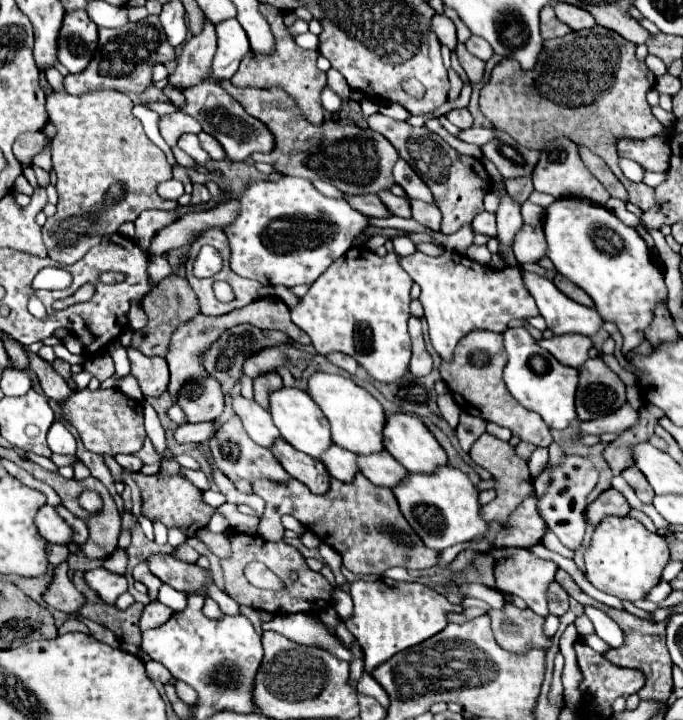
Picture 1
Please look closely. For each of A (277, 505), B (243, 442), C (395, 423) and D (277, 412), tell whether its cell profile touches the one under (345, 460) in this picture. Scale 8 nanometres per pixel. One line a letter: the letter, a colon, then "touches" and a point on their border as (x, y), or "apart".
A: touches (342, 480)
B: apart
C: apart
D: touches (325, 449)

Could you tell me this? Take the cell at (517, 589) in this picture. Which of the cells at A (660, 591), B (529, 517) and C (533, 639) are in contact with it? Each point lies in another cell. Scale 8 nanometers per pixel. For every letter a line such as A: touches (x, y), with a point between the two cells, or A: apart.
A: apart
B: touches (510, 546)
C: touches (536, 613)

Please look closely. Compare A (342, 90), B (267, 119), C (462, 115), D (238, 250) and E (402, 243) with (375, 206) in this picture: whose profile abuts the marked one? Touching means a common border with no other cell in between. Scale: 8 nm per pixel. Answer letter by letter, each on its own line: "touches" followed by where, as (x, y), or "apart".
A: apart
B: touches (360, 194)
C: apart
D: touches (355, 208)
E: apart

